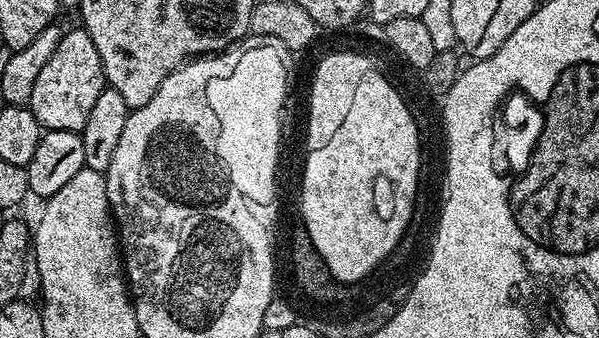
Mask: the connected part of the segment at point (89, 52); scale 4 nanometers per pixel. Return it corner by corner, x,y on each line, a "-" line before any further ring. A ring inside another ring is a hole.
76,26
72,32
64,31
60,35
57,50
53,50
53,58
49,58
41,74
37,74
29,107
40,129
82,133
85,121
89,119
89,113
93,111
104,87
101,54
97,54
97,46
93,46
93,38
89,38
86,28

